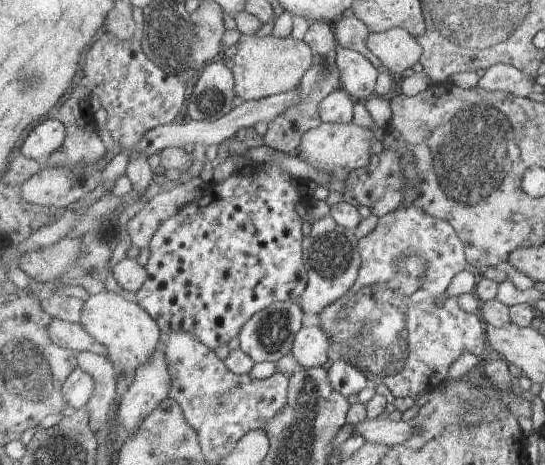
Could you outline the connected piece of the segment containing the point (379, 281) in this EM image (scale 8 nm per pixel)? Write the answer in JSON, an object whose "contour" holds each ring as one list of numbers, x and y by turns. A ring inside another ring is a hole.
{"contour":[[410,152,402,154,400,164,407,183,407,203,381,217,375,231,359,239,362,265,358,281,345,297,339,297,322,309,318,317,319,325,327,337,331,335,334,339,329,349,331,363,344,356,350,365,363,374,370,386,383,383,390,390,391,398,411,398,417,393,429,392,443,385,451,365,462,355,471,353,481,361,488,340,484,319,467,313,459,303,459,296,448,295,454,278,470,268,465,245,449,221,437,219,415,205,419,173]]}

